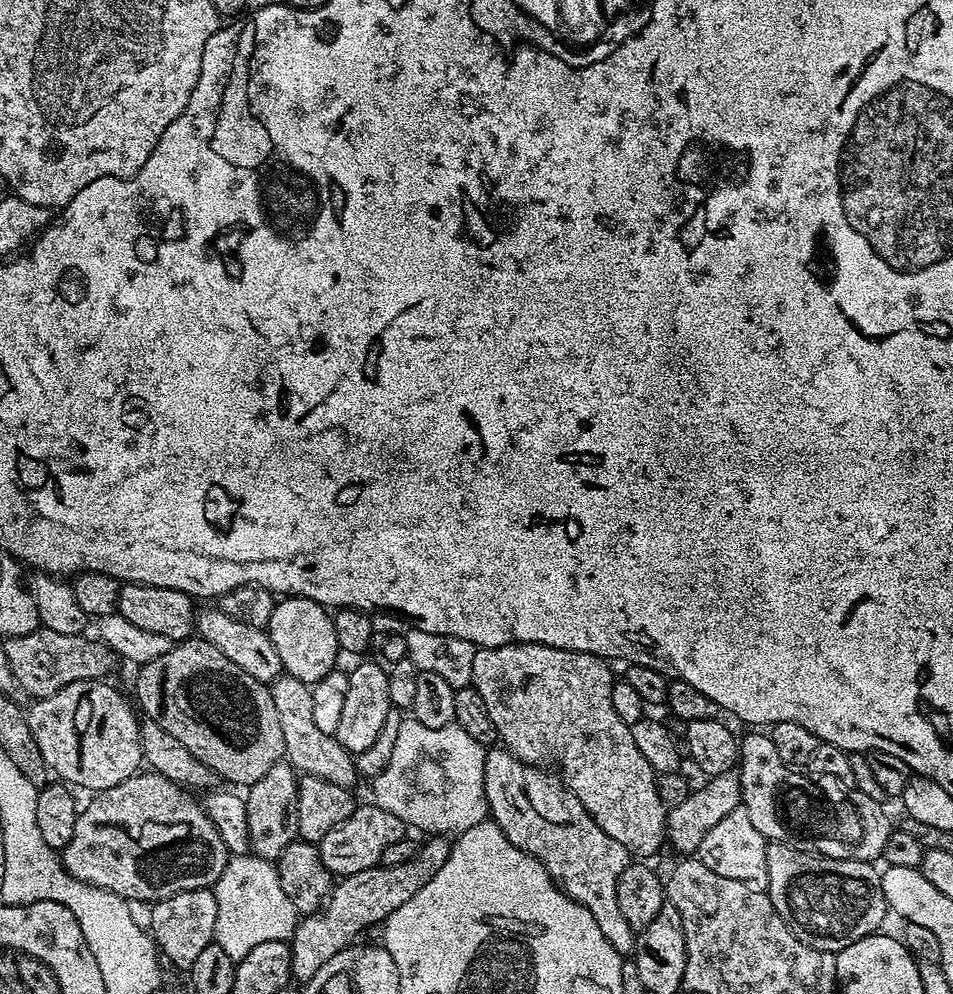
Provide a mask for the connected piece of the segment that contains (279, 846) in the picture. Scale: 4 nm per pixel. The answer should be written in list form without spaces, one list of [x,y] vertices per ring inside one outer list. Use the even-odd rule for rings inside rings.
[[[275,764],[247,789],[244,805],[250,826],[251,851],[264,860],[280,859],[282,850],[300,835],[298,830],[298,773],[291,764]]]

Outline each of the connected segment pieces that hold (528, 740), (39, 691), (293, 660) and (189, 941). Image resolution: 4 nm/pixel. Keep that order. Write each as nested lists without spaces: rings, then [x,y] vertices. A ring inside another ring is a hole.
[[[515,643],[497,648],[477,648],[474,654],[474,674],[472,675],[471,687],[475,688],[478,694],[482,694],[482,702],[486,702],[486,710],[490,710],[490,719],[494,721],[499,743],[503,747],[507,748],[518,759],[523,760],[525,764],[539,765],[544,762],[540,760],[548,760],[553,756],[560,763],[558,772],[565,786],[576,795],[578,802],[582,802],[582,806],[586,806],[590,818],[594,818],[594,822],[598,822],[598,826],[602,826],[602,830],[606,830],[606,834],[610,834],[610,838],[614,838],[614,842],[622,842],[622,846],[626,846],[626,850],[633,857],[648,858],[644,856],[652,856],[660,847],[665,847],[668,814],[666,805],[658,794],[658,786],[656,785],[658,773],[652,769],[650,762],[646,762],[646,758],[642,758],[642,750],[638,750],[638,746],[634,746],[634,734],[629,724],[622,722],[622,718],[618,718],[618,714],[614,714],[614,701],[610,699],[614,675],[612,676],[608,667],[610,664],[607,659],[594,654],[551,648],[545,644]]]
[[[41,627],[25,636],[11,637],[4,648],[22,690],[30,698],[37,699],[49,697],[76,681],[105,679],[118,664],[116,654],[99,639],[92,640],[87,635],[59,634]]]
[[[289,596],[277,603],[266,631],[270,642],[274,642],[274,650],[278,650],[278,658],[282,658],[287,675],[311,686],[337,667],[336,656],[341,655],[341,650],[334,634],[332,617],[333,613],[324,605],[305,596]]]
[[[212,888],[186,890],[182,894],[174,894],[165,900],[157,900],[151,905],[152,928],[150,936],[155,941],[157,949],[163,959],[176,968],[191,970],[198,954],[206,950],[206,946],[213,943],[218,932],[220,911],[216,901],[216,893]]]

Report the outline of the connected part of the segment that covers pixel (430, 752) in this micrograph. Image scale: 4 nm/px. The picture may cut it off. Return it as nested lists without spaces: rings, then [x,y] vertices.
[[[404,718],[395,739],[394,752],[389,764],[371,781],[374,803],[400,818],[409,829],[417,828],[424,834],[459,834],[478,826],[489,815],[484,797],[484,767],[486,766],[485,745],[478,743],[466,730],[454,722],[441,728],[422,726],[414,718]]]

